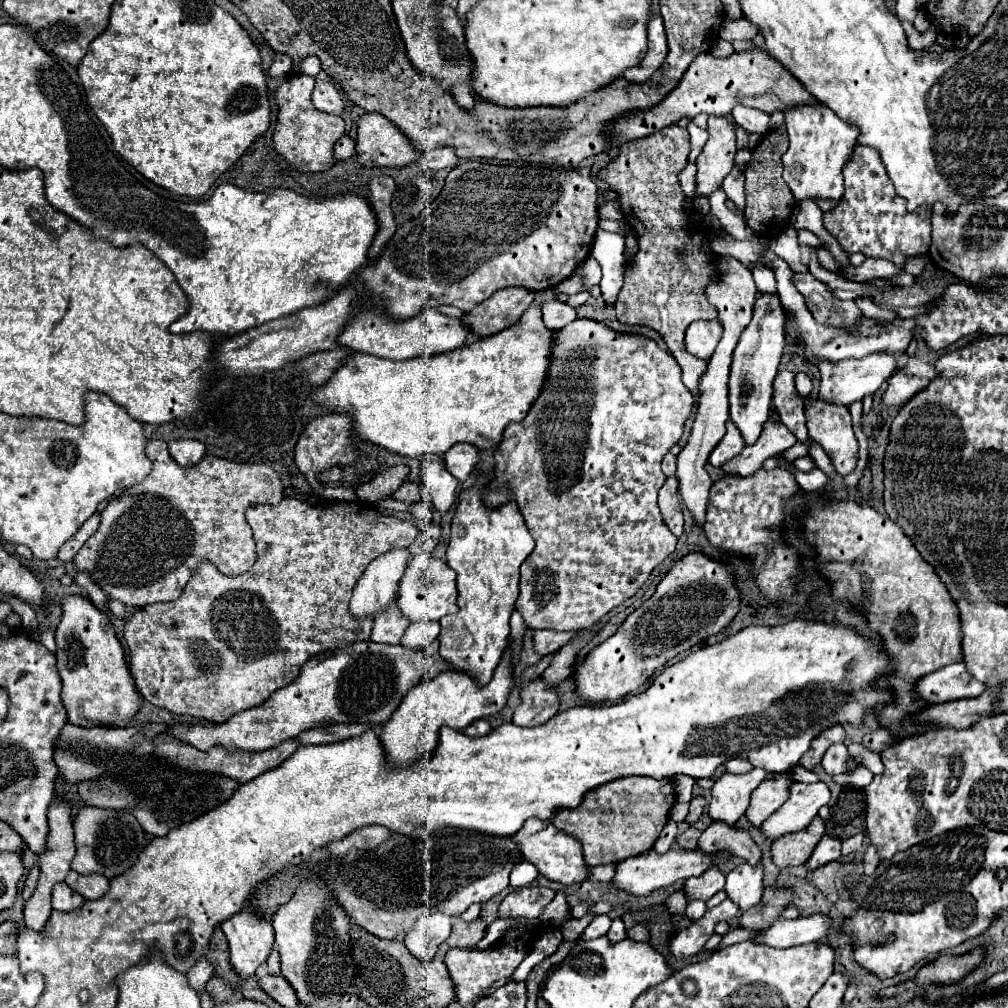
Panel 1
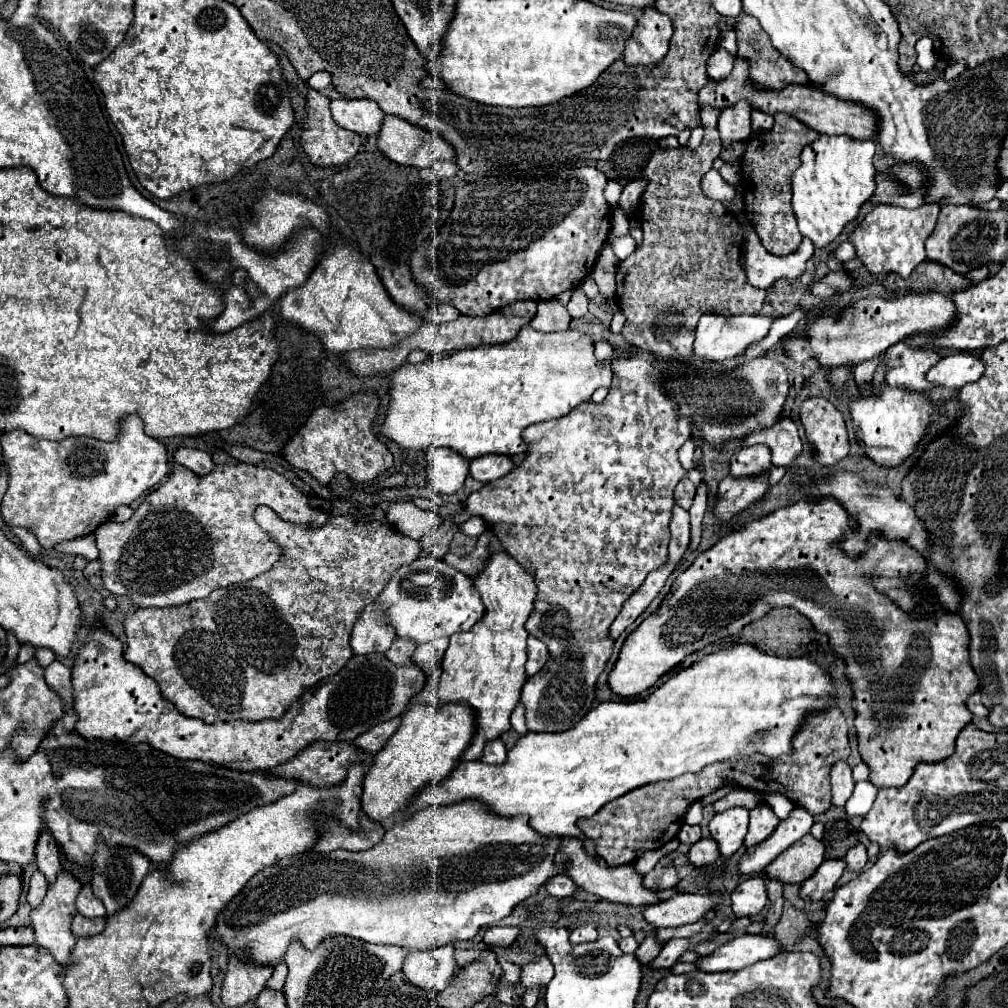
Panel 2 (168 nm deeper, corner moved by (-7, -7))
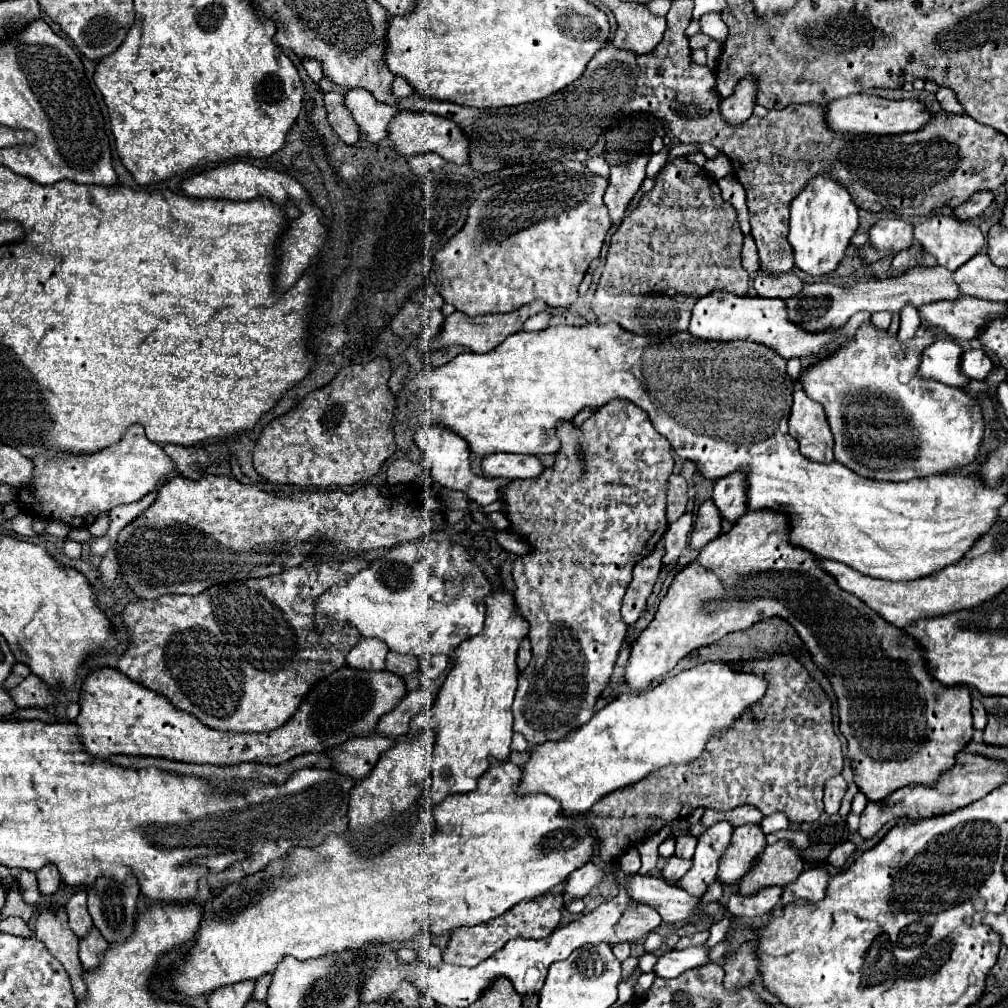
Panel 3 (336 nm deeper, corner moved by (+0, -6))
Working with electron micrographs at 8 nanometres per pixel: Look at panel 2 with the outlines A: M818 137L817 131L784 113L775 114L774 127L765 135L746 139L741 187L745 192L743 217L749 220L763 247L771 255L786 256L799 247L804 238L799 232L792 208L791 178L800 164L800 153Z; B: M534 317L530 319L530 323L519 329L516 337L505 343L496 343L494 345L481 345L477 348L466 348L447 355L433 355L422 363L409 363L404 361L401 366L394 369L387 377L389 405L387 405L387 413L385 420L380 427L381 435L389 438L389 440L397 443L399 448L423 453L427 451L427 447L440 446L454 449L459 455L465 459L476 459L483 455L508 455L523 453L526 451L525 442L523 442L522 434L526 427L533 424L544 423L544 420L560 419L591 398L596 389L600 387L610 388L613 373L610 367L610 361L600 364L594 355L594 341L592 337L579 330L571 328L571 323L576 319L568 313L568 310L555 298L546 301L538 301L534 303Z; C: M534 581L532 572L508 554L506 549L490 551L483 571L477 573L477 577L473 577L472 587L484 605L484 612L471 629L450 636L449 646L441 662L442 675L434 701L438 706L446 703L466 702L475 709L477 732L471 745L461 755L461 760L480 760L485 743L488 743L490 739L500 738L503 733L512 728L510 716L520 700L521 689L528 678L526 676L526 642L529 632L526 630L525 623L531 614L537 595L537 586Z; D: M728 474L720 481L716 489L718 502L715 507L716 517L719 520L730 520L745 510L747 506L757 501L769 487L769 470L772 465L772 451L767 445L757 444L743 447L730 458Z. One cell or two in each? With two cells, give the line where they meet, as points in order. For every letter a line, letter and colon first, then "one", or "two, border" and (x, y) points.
A: one
B: two, border (529, 324), (538, 330), (544, 331), (560, 331), (570, 328)
C: one
D: two, border (768, 470), (757, 474), (747, 474), (742, 477), (728, 472)

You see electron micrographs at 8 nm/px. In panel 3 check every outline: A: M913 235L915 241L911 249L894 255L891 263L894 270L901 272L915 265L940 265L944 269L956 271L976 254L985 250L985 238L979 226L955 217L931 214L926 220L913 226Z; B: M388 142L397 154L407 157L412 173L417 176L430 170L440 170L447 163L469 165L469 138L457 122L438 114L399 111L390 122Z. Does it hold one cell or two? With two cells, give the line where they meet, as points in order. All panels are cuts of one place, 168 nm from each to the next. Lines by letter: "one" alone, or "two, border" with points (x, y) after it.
A: two, border (915, 241), (920, 244), (937, 264)
B: two, border (407, 157), (423, 151), (431, 151), (437, 153), (446, 163)

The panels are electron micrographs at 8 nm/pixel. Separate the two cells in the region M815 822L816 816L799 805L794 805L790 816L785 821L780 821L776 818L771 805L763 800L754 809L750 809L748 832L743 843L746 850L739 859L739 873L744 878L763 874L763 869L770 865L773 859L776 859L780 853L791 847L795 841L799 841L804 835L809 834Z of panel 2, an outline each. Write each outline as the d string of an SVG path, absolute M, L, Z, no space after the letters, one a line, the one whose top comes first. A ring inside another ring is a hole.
M763 800L754 809L750 809L750 820L747 836L743 846L745 848L754 847L757 843L762 843L777 828L780 820L776 818L771 805Z
M794 805L790 816L785 821L780 821L765 841L746 848L739 859L739 873L744 878L763 874L763 869L770 865L773 859L791 847L795 841L809 834L815 822L816 816L809 813L803 806Z

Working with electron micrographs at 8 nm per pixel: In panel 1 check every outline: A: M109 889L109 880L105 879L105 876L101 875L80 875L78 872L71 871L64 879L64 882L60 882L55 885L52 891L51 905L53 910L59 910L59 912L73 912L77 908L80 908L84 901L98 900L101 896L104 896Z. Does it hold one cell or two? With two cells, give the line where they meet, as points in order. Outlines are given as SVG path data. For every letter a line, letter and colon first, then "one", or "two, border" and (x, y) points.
A: two, border (64, 881), (75, 891), (85, 900)

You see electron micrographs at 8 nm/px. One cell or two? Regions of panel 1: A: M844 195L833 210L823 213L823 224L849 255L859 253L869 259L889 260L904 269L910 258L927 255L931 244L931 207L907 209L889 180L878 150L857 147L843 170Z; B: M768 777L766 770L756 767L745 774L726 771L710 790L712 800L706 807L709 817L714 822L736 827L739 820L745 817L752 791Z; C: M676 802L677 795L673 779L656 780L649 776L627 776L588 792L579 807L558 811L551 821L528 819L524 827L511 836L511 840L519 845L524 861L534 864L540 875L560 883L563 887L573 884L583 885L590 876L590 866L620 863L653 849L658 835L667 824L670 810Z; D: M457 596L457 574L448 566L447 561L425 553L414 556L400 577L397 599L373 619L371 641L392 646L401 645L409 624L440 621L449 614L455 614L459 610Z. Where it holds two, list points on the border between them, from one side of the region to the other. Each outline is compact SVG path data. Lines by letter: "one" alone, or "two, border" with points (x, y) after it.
A: one
B: one
C: two, border (551, 820), (558, 828), (570, 833), (580, 842), (583, 856), (590, 865)
D: two, border (396, 600), (396, 606), (400, 614), (410, 623)

